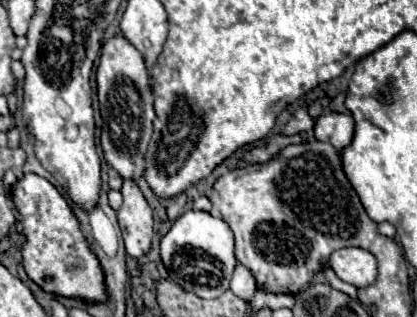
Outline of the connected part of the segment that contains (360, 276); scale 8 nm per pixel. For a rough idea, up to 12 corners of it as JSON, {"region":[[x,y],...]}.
{"region":[[361,247],[331,255],[337,277],[357,289],[377,279],[377,259]]}

